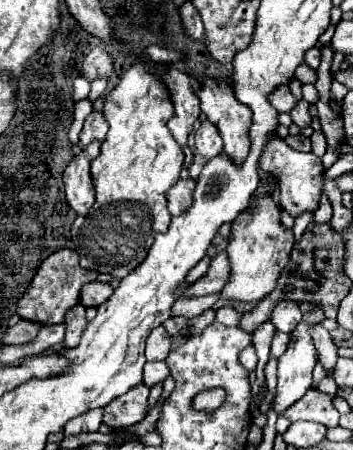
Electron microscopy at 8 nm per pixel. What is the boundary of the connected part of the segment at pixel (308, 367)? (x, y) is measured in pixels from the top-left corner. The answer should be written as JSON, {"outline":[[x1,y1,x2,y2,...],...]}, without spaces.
{"outline":[[320,308,304,314,302,322,292,332,294,342,290,342,290,348,278,360,278,386,276,386,276,398,272,404,272,410,276,414,282,414,296,400,300,400,306,394,306,390,312,388,316,348,308,332,310,332,310,326,318,324,322,318,324,314]]}

